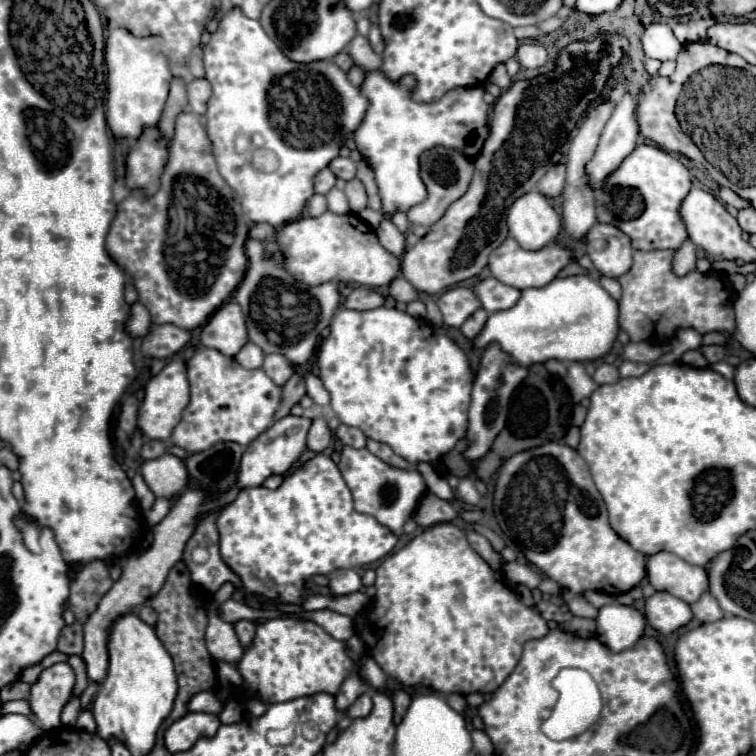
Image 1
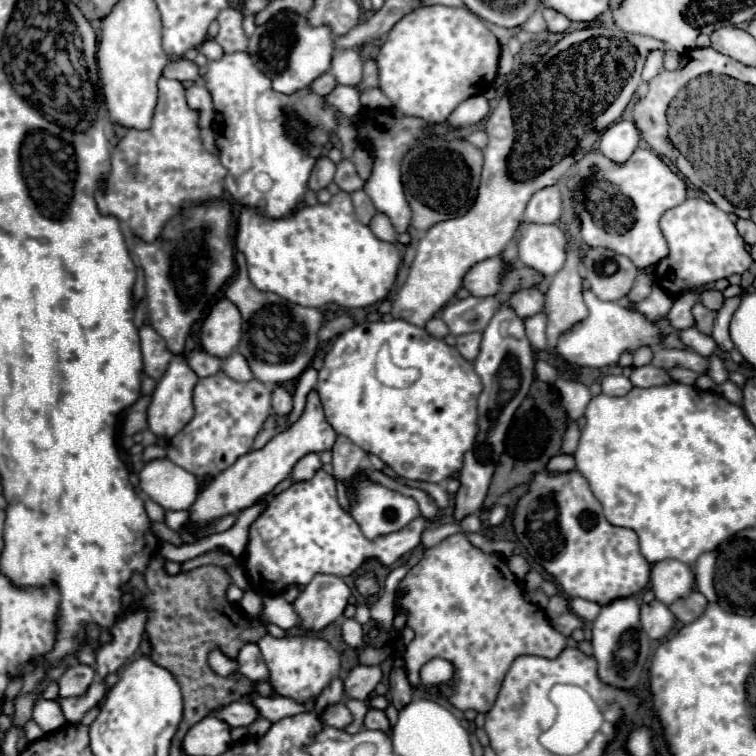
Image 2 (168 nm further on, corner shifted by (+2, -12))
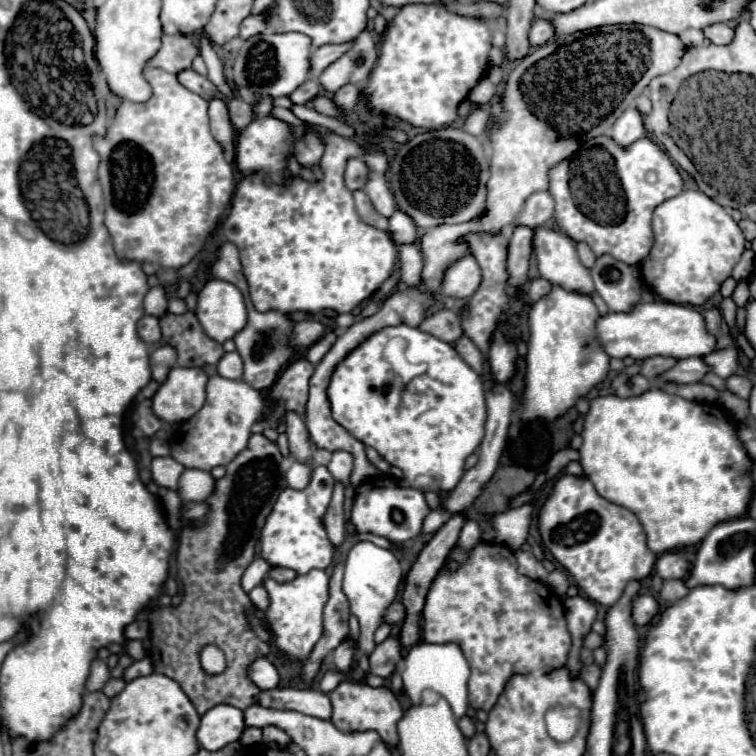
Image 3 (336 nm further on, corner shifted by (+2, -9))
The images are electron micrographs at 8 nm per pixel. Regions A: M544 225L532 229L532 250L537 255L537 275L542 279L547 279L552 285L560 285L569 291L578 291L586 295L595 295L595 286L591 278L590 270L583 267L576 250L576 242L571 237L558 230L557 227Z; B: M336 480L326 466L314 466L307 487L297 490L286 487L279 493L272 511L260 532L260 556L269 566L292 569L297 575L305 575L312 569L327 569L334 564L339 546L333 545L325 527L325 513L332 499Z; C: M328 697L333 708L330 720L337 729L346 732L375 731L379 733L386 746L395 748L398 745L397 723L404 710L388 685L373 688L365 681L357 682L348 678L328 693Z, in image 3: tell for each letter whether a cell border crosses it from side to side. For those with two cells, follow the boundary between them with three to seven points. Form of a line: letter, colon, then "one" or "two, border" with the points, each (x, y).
A: one
B: one
C: one

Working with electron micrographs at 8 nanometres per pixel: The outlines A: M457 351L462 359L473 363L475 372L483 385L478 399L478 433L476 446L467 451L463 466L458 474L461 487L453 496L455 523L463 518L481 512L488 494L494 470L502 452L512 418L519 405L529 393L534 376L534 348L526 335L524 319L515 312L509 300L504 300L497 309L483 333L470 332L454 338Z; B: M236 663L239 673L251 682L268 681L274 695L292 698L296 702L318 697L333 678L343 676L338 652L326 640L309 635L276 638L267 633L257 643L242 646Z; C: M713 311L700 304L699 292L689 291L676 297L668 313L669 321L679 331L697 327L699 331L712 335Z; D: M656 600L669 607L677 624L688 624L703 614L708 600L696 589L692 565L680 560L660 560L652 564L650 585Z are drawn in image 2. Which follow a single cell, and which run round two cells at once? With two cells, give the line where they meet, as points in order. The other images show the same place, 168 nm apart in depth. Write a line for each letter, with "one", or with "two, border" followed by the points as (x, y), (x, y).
A: two, border (482, 333), (478, 354), (474, 358), (473, 363)
B: two, border (257, 643), (256, 645), (269, 673), (268, 680)
C: two, border (698, 299), (691, 308), (696, 326)
D: two, border (695, 589), (686, 596), (674, 600), (669, 606)

